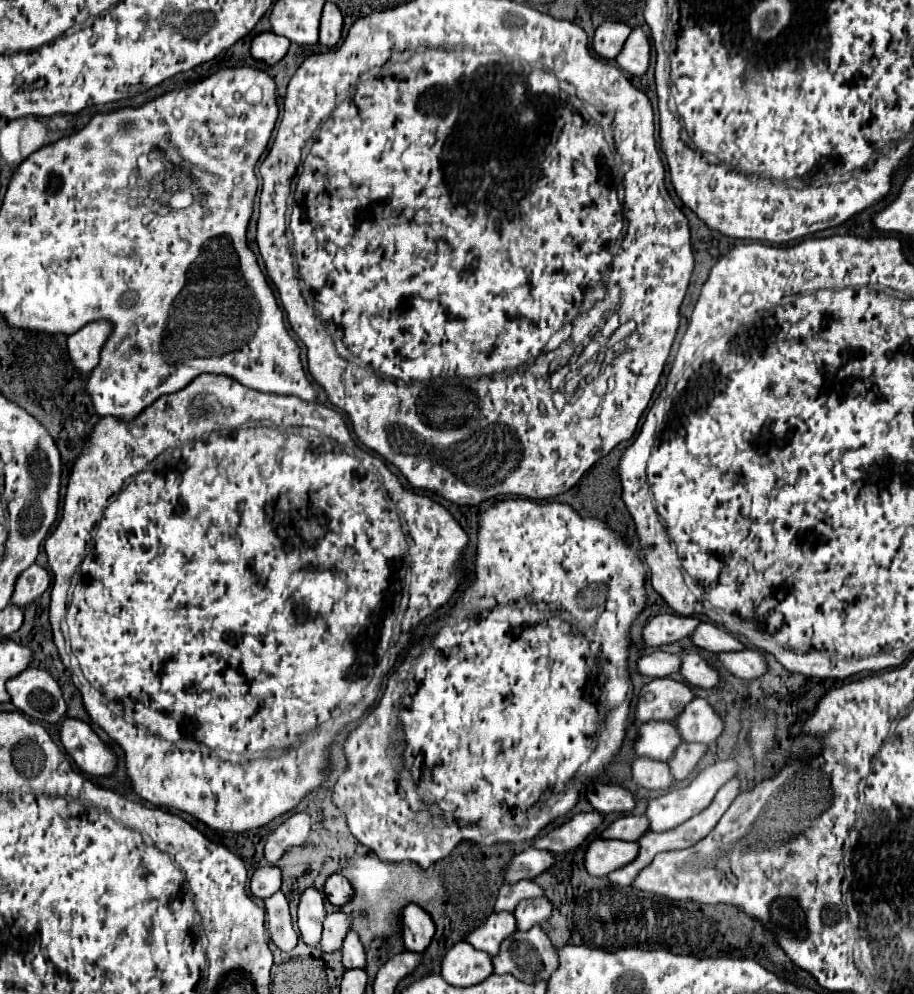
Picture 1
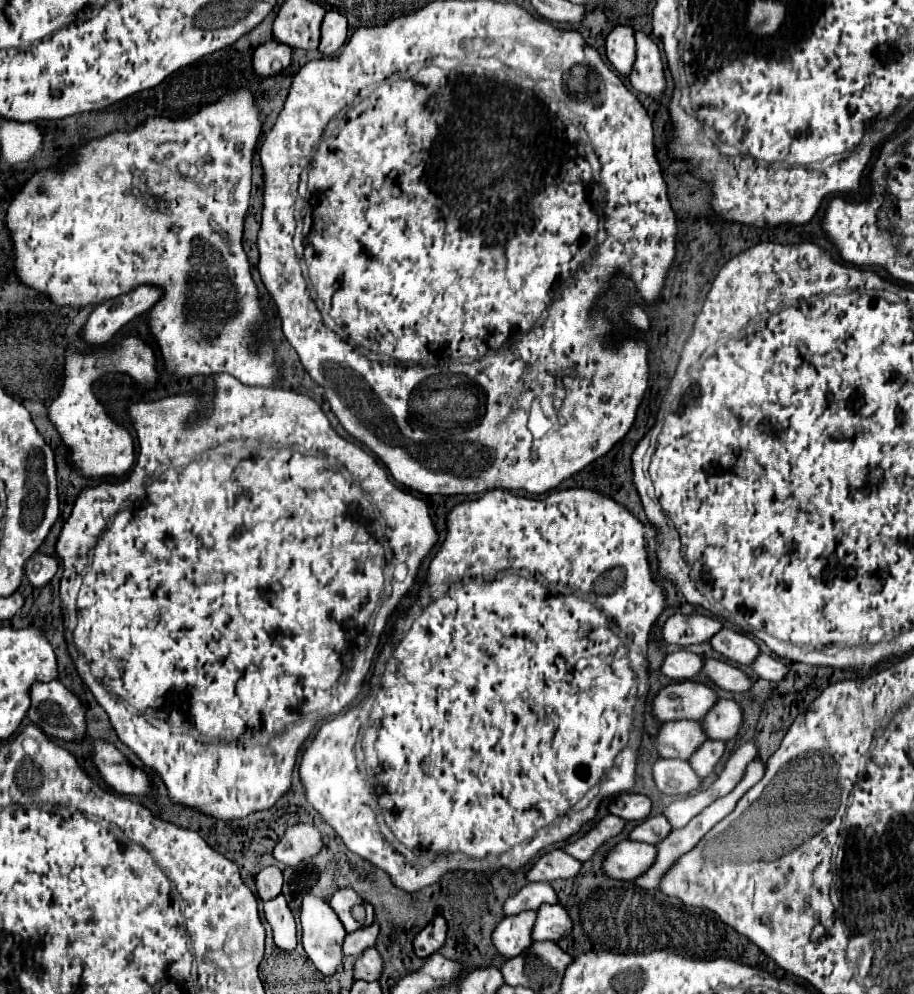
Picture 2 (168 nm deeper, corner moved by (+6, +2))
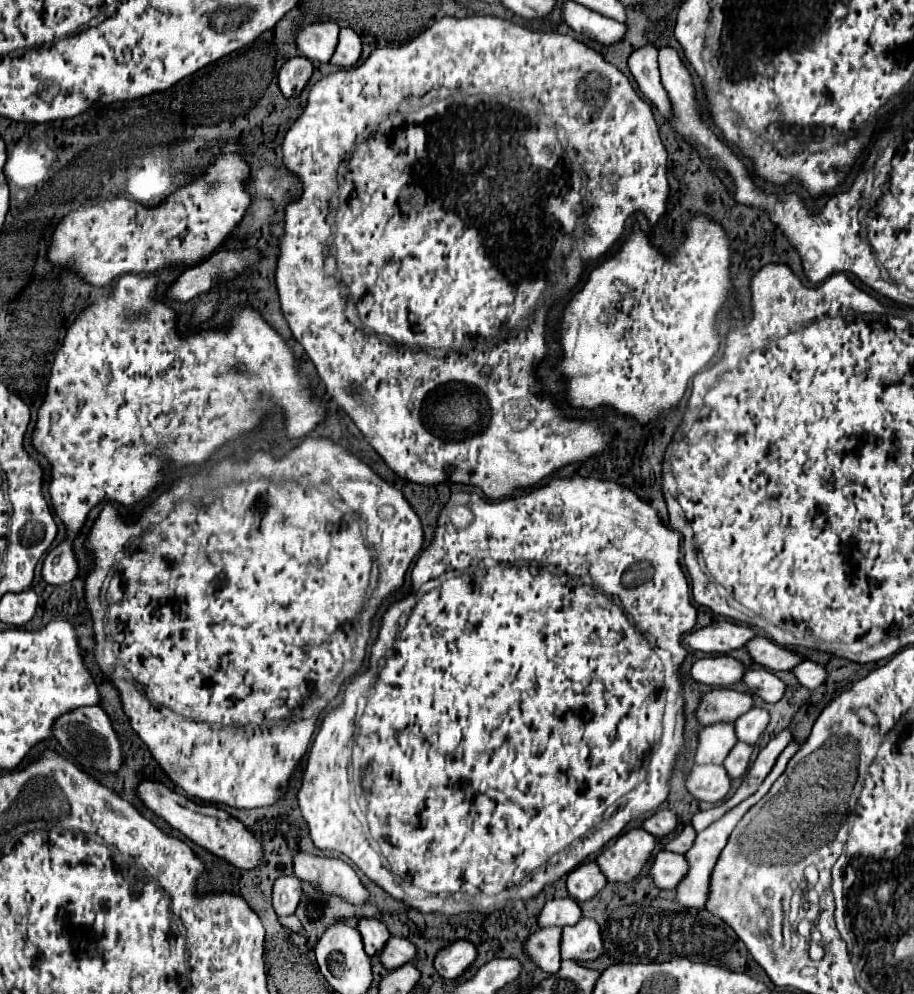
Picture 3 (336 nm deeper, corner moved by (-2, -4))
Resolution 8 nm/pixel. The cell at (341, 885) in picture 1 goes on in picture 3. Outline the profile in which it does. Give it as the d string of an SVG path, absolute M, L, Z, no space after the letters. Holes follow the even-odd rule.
M360 917L358 919L358 931L362 935L362 941L364 941L368 955L378 953L390 937L386 925L380 919L374 919L374 917Z

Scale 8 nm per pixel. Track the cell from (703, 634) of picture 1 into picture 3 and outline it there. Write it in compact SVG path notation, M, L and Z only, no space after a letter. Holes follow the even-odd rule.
M754 637L744 647L754 663L772 669L772 671L790 671L794 665L802 661L802 657L794 655L792 651L776 645L774 641L766 637Z

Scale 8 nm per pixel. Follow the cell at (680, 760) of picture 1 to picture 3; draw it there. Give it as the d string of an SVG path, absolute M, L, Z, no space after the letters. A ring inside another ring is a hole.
M738 743L732 747L730 755L726 757L726 763L722 763L726 767L726 773L734 779L734 777L742 777L748 769L750 763L750 755L752 755L752 747L746 743Z

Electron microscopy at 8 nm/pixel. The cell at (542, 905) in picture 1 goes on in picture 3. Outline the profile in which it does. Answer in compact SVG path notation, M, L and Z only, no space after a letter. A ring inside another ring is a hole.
M582 917L572 927L562 927L562 959L590 961L602 953L600 927L594 919Z

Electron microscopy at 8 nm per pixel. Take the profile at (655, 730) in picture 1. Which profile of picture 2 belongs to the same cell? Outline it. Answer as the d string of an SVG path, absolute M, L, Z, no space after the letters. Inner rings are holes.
M682 719L660 727L656 747L664 759L690 759L706 743L706 739L708 735L702 729L702 721Z

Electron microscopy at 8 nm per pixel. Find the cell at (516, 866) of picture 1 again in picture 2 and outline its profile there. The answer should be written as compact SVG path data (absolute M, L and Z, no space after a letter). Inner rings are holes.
M554 849L542 855L530 869L528 881L556 881L556 879L574 879L580 873L582 863L576 861L572 855Z

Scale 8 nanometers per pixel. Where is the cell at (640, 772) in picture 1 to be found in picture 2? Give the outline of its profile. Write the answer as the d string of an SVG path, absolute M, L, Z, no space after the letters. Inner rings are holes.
M660 759L652 765L656 787L666 795L690 795L702 787L702 777L682 759Z

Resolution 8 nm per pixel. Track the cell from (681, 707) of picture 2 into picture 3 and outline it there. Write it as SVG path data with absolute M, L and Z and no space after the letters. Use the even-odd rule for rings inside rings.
M712 689L700 697L700 703L696 707L696 719L700 725L710 723L732 723L742 713L746 713L754 705L752 695L738 693L734 689Z

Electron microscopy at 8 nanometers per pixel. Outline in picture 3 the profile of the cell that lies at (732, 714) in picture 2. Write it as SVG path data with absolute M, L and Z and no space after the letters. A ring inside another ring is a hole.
M752 707L746 715L738 717L738 721L732 723L734 731L738 735L738 741L754 745L758 741L758 737L762 735L762 731L766 729L768 719L770 719L768 711L760 709L760 707Z

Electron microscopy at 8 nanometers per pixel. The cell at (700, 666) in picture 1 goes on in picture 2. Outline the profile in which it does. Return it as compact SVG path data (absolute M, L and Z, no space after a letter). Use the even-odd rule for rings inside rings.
M706 659L704 673L716 687L726 689L726 691L744 693L744 691L750 691L750 687L752 687L752 679L746 673L742 673L738 667L718 661L718 659Z

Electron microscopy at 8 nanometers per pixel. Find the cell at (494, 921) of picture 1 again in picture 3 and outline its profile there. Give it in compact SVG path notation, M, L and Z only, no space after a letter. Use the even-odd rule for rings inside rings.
M562 927L538 929L524 941L524 955L546 973L560 969L560 933Z

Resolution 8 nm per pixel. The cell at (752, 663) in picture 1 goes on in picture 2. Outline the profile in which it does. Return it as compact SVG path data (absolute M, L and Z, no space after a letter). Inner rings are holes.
M762 653L758 657L758 661L754 661L752 669L754 669L754 673L758 677L762 677L766 681L782 681L790 671L790 667L786 663L782 663L780 659L776 659L776 657L768 655L768 653Z

